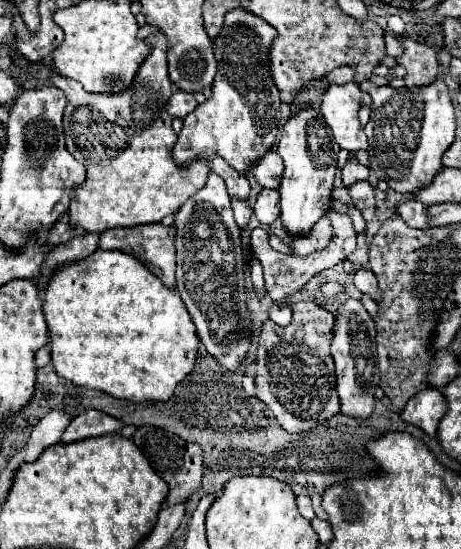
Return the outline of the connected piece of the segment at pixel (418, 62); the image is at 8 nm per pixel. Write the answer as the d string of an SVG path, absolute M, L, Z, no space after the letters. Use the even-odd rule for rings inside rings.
M400 35L396 39L404 49L404 53L396 61L406 69L406 87L420 87L428 85L428 81L434 81L440 69L436 47L430 47L424 41L416 41L406 35Z

